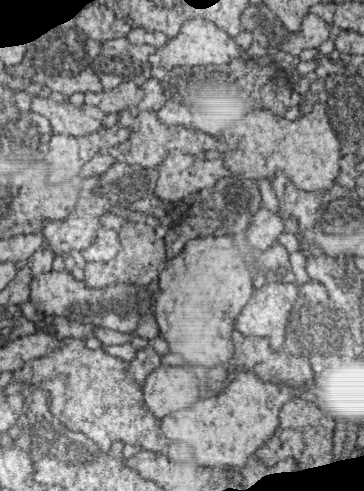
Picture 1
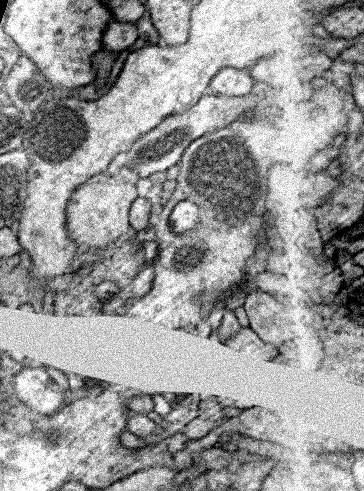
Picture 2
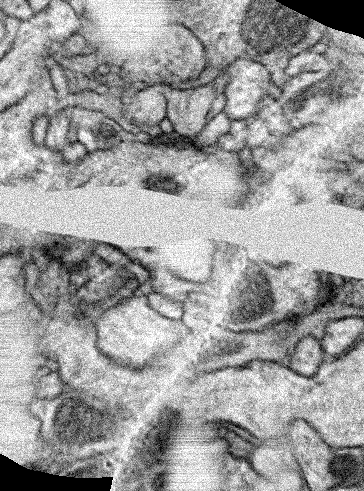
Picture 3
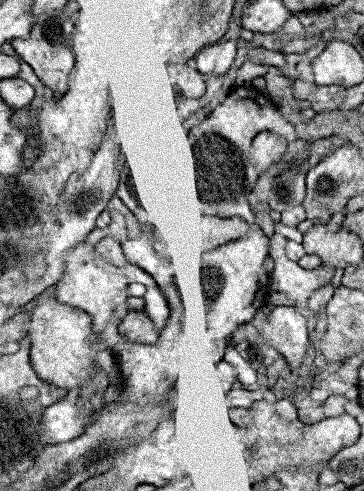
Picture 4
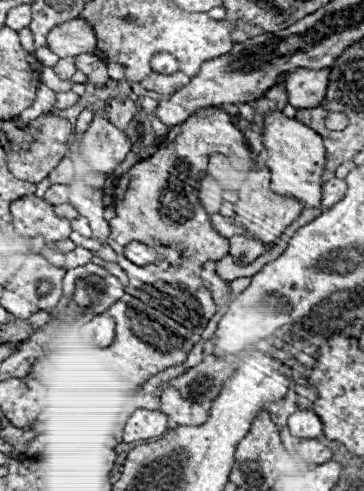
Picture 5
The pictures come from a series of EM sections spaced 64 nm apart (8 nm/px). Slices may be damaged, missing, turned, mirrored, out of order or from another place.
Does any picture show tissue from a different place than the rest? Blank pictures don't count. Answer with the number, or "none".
1

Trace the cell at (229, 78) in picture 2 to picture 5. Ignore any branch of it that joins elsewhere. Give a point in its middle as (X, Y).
(185, 413)

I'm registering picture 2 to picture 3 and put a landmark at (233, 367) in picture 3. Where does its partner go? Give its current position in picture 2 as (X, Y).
(159, 123)

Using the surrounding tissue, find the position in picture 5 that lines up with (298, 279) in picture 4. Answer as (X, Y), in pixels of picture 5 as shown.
(79, 196)

